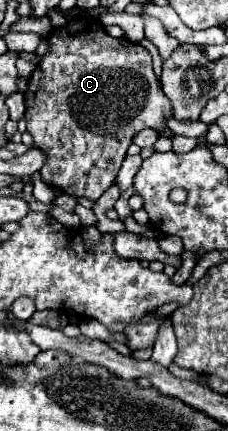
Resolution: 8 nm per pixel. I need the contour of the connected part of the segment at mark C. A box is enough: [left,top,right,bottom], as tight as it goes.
[25,17,171,201]

